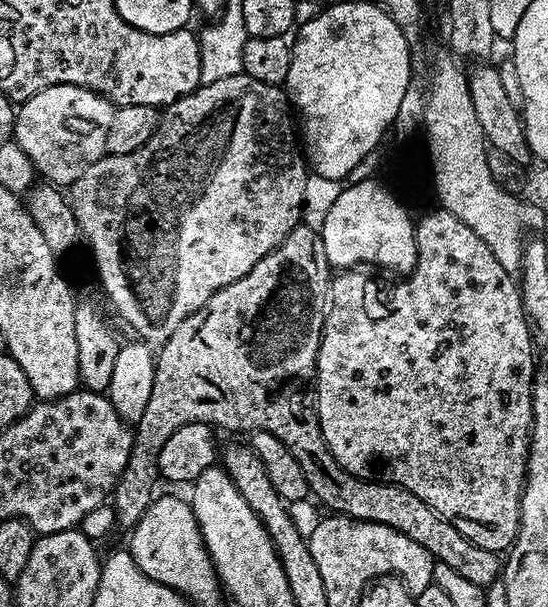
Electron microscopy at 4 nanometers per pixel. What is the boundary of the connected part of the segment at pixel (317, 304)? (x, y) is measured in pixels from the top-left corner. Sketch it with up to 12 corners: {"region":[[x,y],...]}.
{"region":[[299,224],[157,351],[114,485],[154,501],[176,428],[272,432],[310,494],[483,588],[504,565],[332,456],[308,387],[332,267]]}

